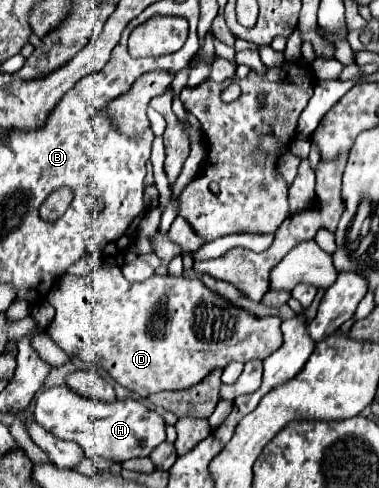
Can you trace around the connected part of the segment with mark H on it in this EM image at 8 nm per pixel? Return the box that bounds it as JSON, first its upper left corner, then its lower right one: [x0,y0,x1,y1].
[36,386,166,462]

